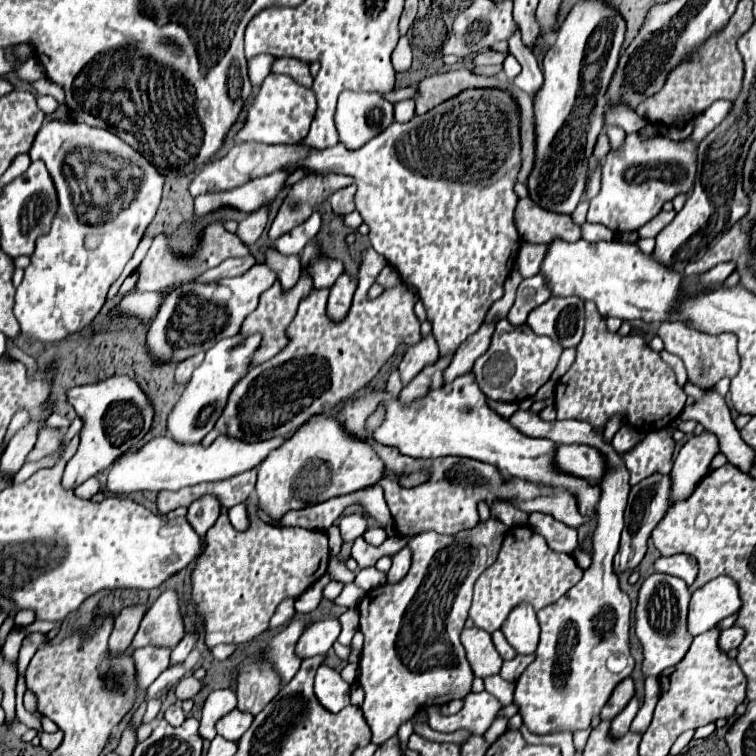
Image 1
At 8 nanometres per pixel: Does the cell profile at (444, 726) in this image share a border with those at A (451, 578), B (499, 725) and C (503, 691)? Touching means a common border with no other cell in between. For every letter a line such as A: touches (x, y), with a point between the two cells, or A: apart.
A: touches (429, 706)
B: touches (490, 725)
C: touches (494, 696)

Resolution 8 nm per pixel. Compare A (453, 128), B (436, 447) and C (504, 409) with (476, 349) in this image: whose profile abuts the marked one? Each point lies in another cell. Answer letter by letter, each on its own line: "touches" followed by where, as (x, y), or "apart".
A: touches (469, 336)
B: touches (457, 377)
C: apart

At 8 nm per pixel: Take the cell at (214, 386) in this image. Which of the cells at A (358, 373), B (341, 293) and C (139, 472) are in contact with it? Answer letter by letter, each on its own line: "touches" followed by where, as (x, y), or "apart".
A: touches (225, 406)
B: apart
C: touches (181, 442)

